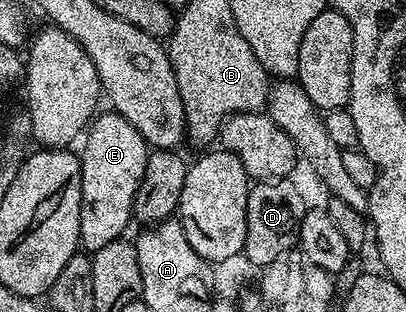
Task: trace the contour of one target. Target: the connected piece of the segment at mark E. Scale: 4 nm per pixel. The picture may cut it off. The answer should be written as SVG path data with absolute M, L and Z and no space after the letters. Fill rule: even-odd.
M108 109L106 113L97 114L87 128L84 139L84 151L79 152L80 176L82 177L82 201L80 202L80 241L85 252L91 253L102 249L102 245L110 245L110 241L121 238L125 234L128 222L133 222L132 206L138 193L138 185L142 181L142 173L146 169L146 161L150 154L148 142L126 121L126 117Z

